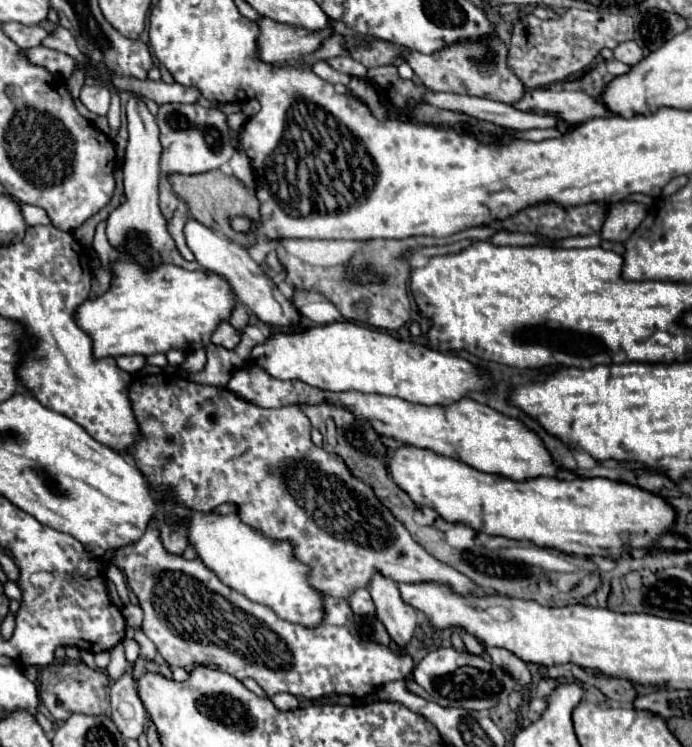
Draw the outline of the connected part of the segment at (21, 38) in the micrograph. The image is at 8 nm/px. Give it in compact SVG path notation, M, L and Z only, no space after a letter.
M2 23L4 33L22 49L30 49L30 47L38 47L42 45L42 41L50 35L46 29L42 29L40 25L34 27L26 27L20 23Z

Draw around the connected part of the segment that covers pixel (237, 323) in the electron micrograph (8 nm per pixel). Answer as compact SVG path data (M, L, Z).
M236 301L236 303L234 303L230 323L232 323L232 327L234 327L236 331L240 331L242 327L246 327L246 325L248 325L248 311L246 311L246 307L244 307L240 301Z

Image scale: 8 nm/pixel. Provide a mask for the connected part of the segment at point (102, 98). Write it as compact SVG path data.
M84 85L80 91L80 101L88 111L96 115L106 115L110 107L110 91L100 85L92 85L92 87Z

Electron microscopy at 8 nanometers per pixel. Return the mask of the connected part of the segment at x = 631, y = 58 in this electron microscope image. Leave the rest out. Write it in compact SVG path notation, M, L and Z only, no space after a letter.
M624 41L614 49L614 59L632 67L632 65L640 63L640 59L644 59L644 53L634 41Z

